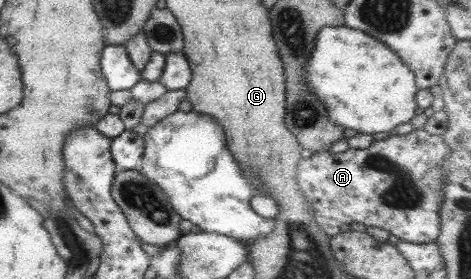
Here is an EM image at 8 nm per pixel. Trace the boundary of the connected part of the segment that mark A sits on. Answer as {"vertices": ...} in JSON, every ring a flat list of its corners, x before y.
{"vertices":[[421,128,405,135,395,135,383,141,372,141,365,149,352,149,339,153,329,150,305,154,297,161,296,177,311,218,328,236,339,232,341,225,361,223,366,227,379,227,409,243,435,242,439,235,439,205,442,202,442,187,445,177,441,173,441,161,449,155,449,147,443,138,426,133]]}

